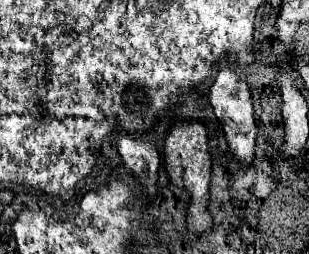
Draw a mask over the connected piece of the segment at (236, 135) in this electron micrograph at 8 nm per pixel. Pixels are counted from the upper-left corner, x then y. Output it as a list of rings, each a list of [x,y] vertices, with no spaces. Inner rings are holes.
[[[219,69],[211,89],[209,89],[209,103],[223,125],[225,137],[233,153],[239,157],[243,165],[253,161],[253,149],[255,149],[255,137],[257,137],[257,125],[255,125],[255,115],[253,115],[253,97],[249,91],[249,85],[245,79],[237,77],[233,69]]]

